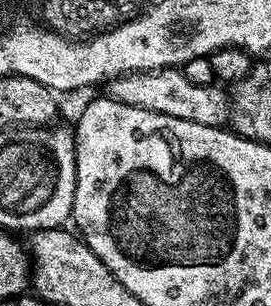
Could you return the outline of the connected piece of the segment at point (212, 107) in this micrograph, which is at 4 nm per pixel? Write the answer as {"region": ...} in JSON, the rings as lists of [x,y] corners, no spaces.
{"region":[[[179,68],[154,69],[146,73],[125,73],[107,82],[106,89],[116,100],[130,107],[142,107],[174,119],[186,119],[190,123],[223,126],[230,117],[230,97],[219,84],[199,85],[190,83]]]}

